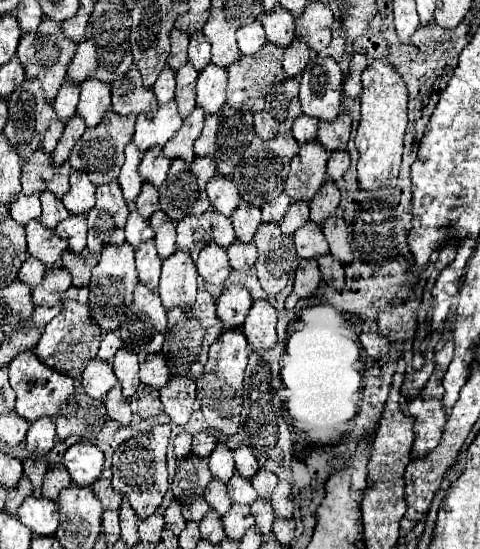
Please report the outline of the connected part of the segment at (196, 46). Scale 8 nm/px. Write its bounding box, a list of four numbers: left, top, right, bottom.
[188,32,210,72]

